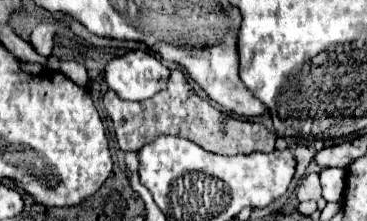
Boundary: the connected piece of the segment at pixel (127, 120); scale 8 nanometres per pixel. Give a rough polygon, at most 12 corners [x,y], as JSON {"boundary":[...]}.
{"boundary":[[180,69],[142,103],[104,105],[122,151],[160,135],[218,155],[274,151],[274,133],[200,99]]}

